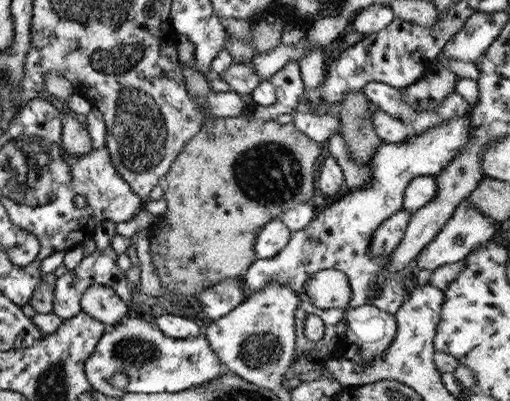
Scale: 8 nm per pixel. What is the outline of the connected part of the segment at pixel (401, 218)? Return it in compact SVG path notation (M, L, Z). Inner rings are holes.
M400 209L390 216L390 219L386 219L382 226L374 231L374 237L370 241L369 254L374 259L391 255L402 240L412 216L414 216L412 210Z

